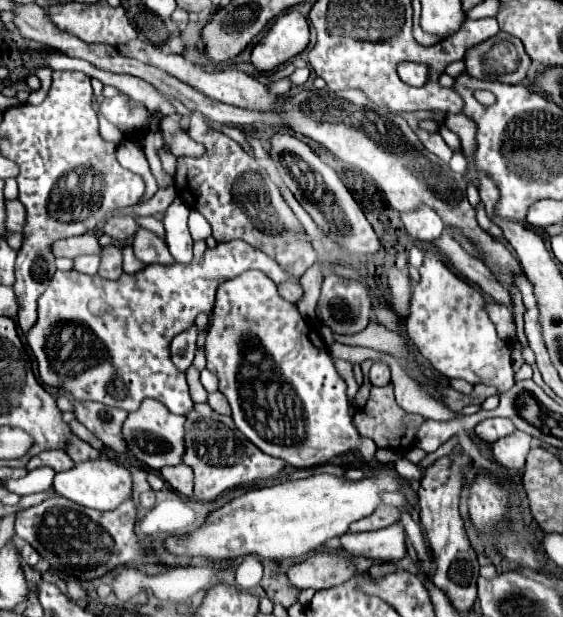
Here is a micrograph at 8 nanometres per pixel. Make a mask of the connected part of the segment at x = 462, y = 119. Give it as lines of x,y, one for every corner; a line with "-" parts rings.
445,113
445,119
443,119
443,125
449,129
449,131
453,131
457,137
459,137
459,141
461,141
461,147
463,147
463,153
465,153
465,157
467,159
471,159
473,163
475,163
475,159
473,159
473,145
475,145
475,123
471,121
471,119
467,119
463,113

